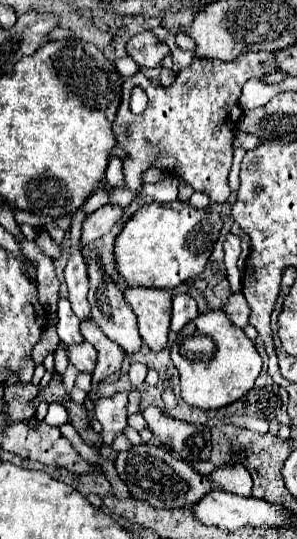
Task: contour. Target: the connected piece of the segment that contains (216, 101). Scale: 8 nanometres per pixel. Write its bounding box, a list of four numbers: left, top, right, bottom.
[115,51,279,203]

